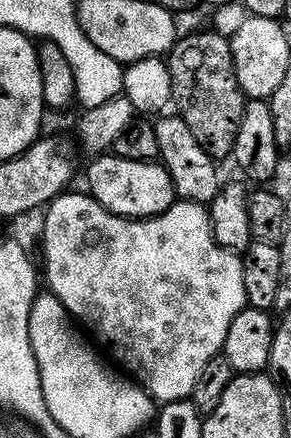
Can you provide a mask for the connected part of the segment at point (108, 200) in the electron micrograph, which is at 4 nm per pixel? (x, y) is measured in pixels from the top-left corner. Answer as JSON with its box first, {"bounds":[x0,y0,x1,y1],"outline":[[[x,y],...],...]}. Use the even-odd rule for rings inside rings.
{"bounds":[85,153,177,219],"outline":[[[102,153],[88,162],[89,168],[85,171],[85,179],[89,182],[88,194],[99,205],[103,205],[103,209],[119,217],[150,219],[153,215],[161,215],[177,199],[171,173],[167,173],[165,164],[160,161],[127,161],[127,157]]]}

